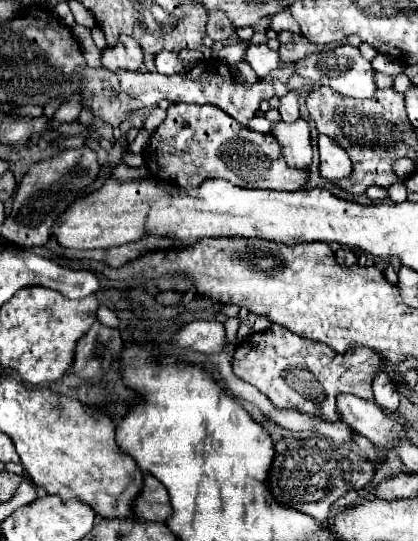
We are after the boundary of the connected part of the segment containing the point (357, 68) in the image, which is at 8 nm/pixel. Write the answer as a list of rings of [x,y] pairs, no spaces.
[[[352,45],[322,51],[322,75],[312,75],[318,85],[328,85],[334,91],[366,99],[372,97],[376,85],[372,81],[372,65]]]

